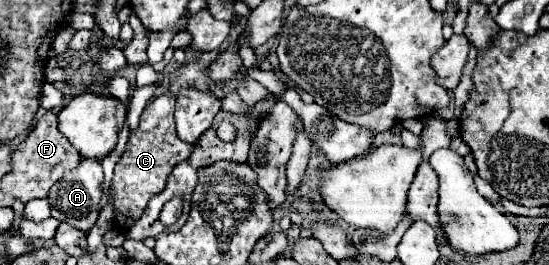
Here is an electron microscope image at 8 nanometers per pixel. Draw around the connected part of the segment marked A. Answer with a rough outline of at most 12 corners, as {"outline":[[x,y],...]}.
{"outline":[[83,158],[49,190],[51,216],[89,232],[103,170]]}

